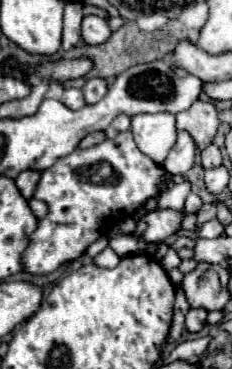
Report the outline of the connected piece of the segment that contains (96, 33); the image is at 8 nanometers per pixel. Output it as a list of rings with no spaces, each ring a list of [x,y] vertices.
[[[87,16],[87,18],[83,18],[83,24],[81,24],[81,36],[87,44],[99,46],[111,36],[111,30],[103,18]]]

